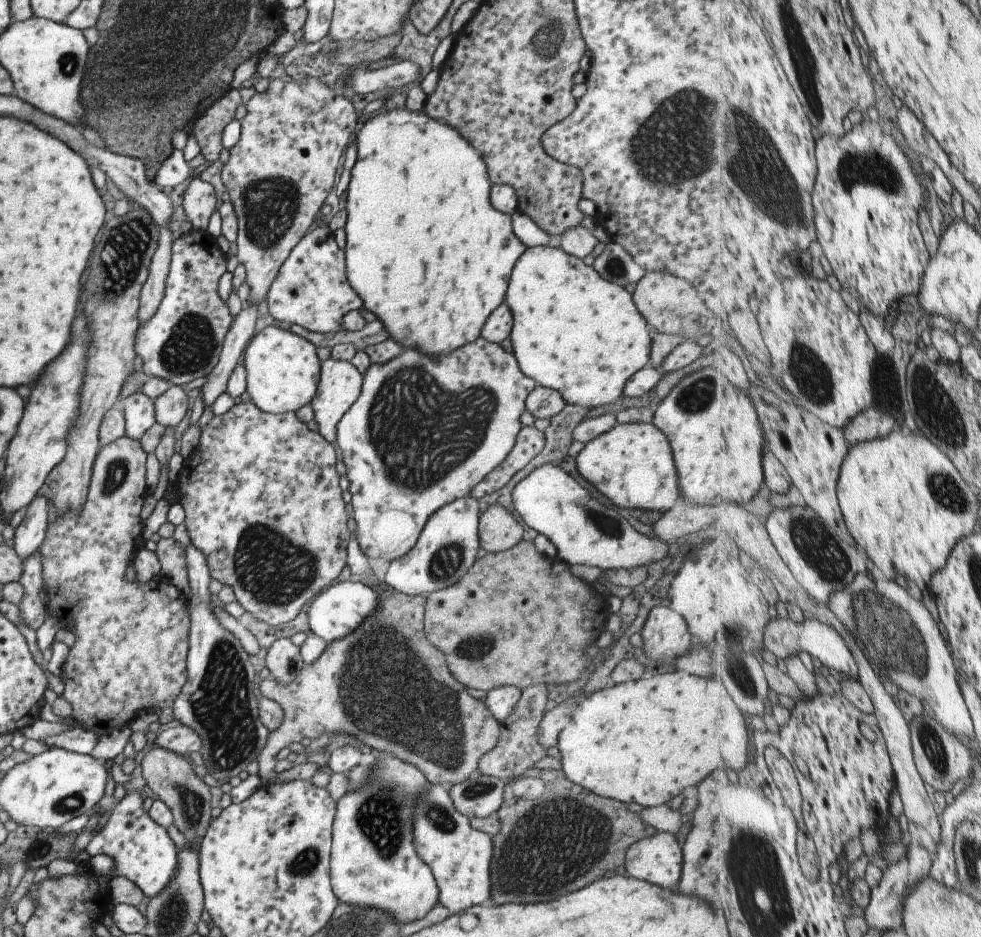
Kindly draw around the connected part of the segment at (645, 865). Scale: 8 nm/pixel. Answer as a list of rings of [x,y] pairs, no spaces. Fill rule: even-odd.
[[[656,831],[652,836],[632,843],[625,852],[623,864],[630,876],[652,884],[658,884],[662,888],[675,890],[678,886],[683,865],[683,849],[680,849],[676,837],[672,833]]]

